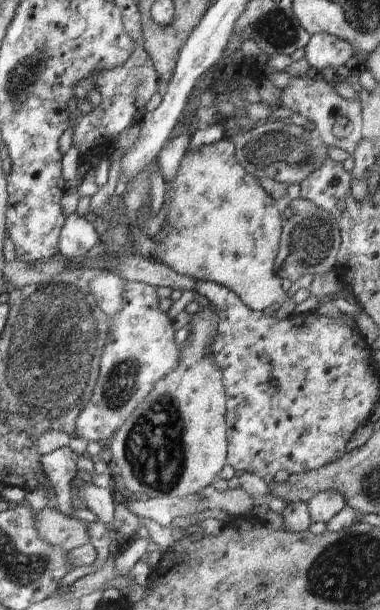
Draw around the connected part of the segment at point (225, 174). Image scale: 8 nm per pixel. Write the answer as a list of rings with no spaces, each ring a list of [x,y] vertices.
[[[218,132],[217,139],[210,145],[184,153],[171,190],[166,193],[165,204],[169,212],[162,230],[166,230],[167,235],[157,243],[154,259],[179,275],[232,289],[249,309],[263,312],[267,307],[275,308],[287,294],[275,270],[282,235],[281,215],[275,202],[257,179],[238,164],[234,143]]]

